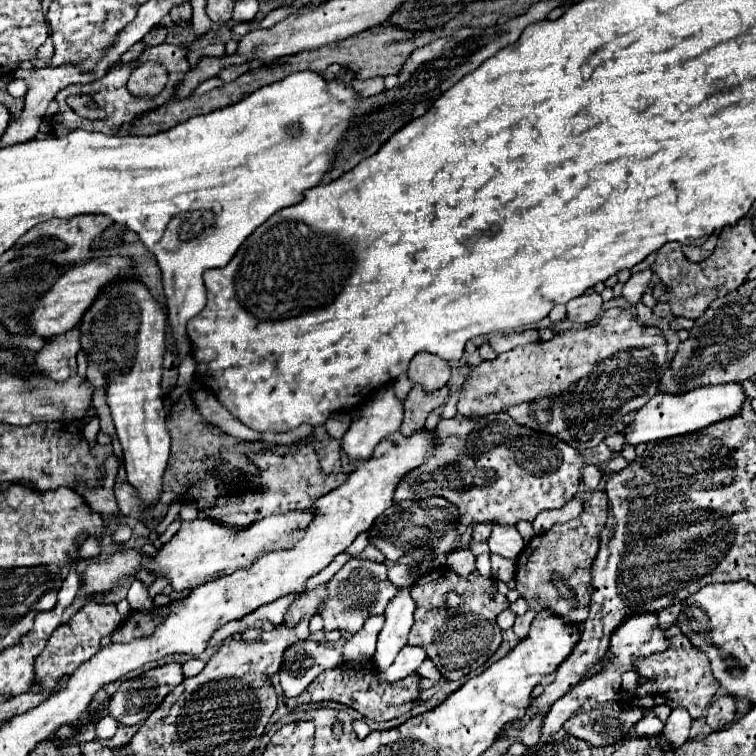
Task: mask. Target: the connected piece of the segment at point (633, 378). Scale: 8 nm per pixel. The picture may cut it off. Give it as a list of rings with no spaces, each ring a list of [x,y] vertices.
[[[607,309],[593,325],[555,333],[549,341],[519,345],[497,355],[493,361],[483,361],[481,365],[473,367],[473,371],[465,377],[457,411],[463,417],[507,411],[517,423],[551,433],[583,451],[597,447],[605,439],[611,425],[623,421],[627,413],[641,409],[659,391],[659,379],[663,377],[665,361],[667,341],[659,327],[641,325],[629,309]]]

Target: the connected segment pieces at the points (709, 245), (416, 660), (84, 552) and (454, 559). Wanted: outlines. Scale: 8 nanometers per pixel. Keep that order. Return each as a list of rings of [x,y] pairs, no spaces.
[[[709,235],[703,245],[683,245],[683,253],[689,261],[701,261],[707,259],[717,244],[717,235]]]
[[[405,645],[405,647],[399,651],[397,659],[393,661],[393,665],[391,665],[387,671],[383,671],[381,675],[383,675],[383,679],[387,679],[387,683],[399,681],[399,679],[415,673],[425,659],[427,659],[427,655],[425,655],[425,651],[423,651],[421,647]]]
[[[87,539],[83,543],[83,549],[81,549],[81,557],[87,559],[87,557],[95,557],[101,553],[101,547],[99,547],[99,541],[97,539]]]
[[[469,549],[453,551],[447,557],[447,567],[453,569],[457,575],[467,577],[467,575],[471,575],[475,571],[475,557],[473,557],[473,553]]]

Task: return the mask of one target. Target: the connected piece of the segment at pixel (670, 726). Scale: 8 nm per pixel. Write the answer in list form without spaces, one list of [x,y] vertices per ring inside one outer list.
[[[675,707],[663,727],[663,735],[673,747],[681,747],[689,739],[689,727],[691,727],[691,717],[687,715],[687,711]]]

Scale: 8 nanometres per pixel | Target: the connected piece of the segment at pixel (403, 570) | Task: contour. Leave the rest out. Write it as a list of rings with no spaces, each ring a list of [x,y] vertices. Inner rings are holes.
[[[395,563],[393,567],[389,567],[389,579],[397,585],[397,587],[405,587],[407,583],[411,583],[411,573],[407,565],[399,565]]]

